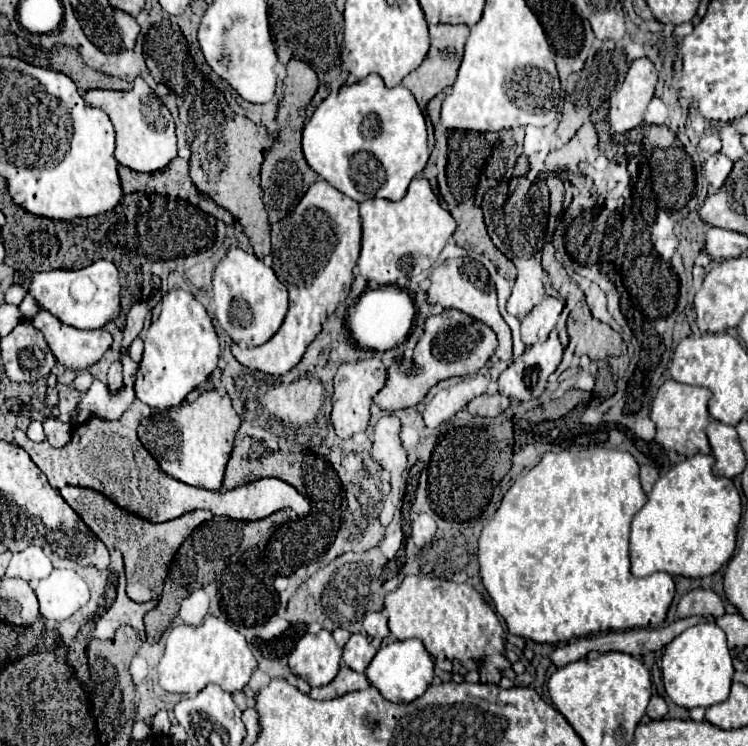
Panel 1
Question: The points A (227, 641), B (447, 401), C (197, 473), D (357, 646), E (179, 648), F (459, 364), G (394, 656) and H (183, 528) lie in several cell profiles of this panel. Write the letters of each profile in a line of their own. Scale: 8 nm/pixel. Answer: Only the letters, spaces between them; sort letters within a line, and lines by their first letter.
A E
B
C
D
F
G
H

